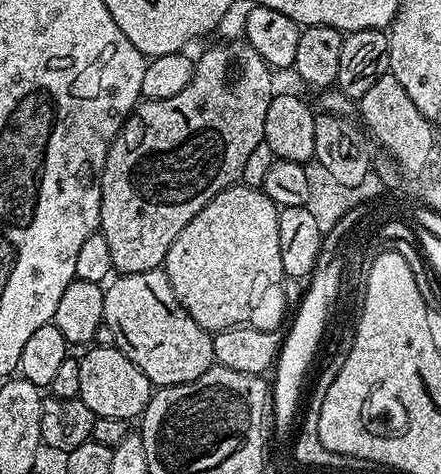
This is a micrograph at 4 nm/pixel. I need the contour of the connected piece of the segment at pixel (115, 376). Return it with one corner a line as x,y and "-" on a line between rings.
94,344
89,347
86,355
78,358
80,368
80,392
78,397
96,416
108,418
123,418
125,420
137,419
146,405
150,403
152,387
148,376
124,356
118,347
113,344
98,346

